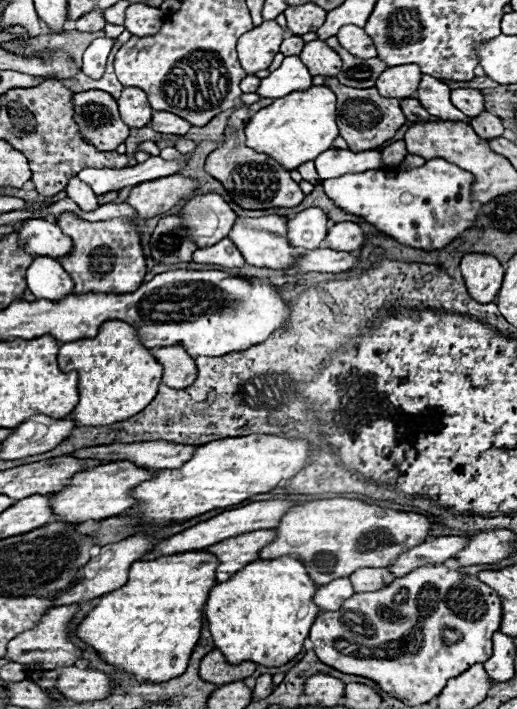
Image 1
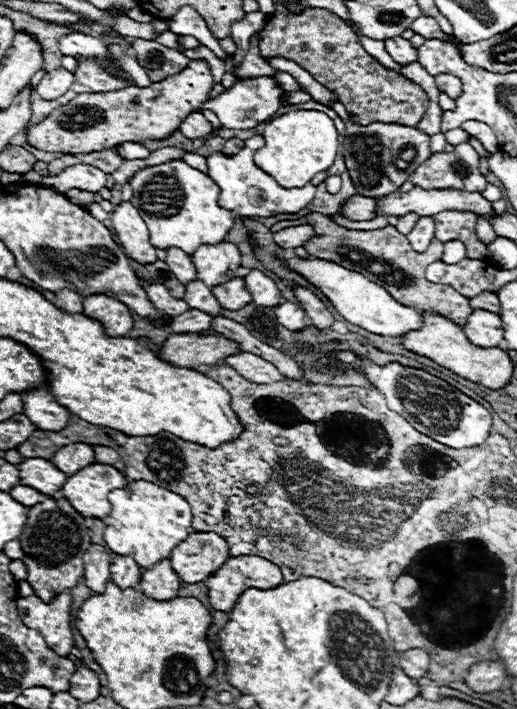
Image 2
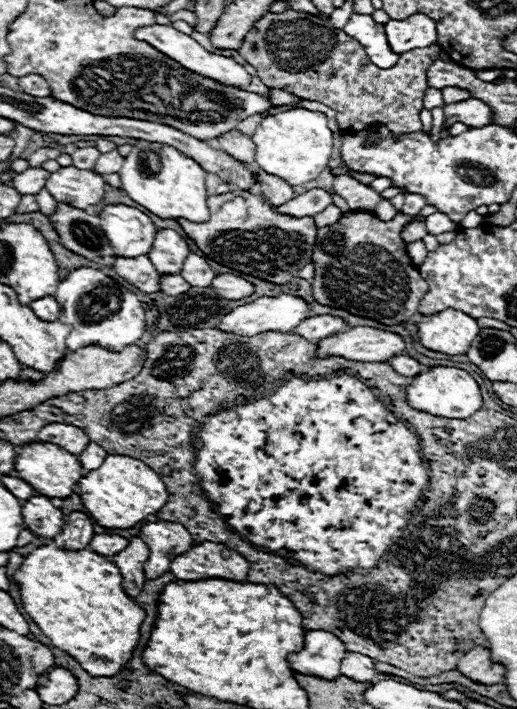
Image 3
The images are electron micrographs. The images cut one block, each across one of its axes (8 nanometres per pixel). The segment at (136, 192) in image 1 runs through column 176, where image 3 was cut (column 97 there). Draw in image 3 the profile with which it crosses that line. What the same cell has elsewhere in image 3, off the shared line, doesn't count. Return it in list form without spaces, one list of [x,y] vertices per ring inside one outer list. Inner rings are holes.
[[[64,166],[52,172],[46,180],[46,190],[58,200],[74,208],[86,208],[98,204],[104,196],[104,180],[92,170],[78,170]]]

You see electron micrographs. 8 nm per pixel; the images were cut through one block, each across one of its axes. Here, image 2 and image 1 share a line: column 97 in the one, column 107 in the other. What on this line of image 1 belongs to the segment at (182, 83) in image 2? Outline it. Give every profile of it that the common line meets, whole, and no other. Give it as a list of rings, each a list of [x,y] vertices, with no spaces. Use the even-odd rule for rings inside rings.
[[[86,90],[84,94],[74,94],[72,96],[74,102],[74,122],[80,126],[80,134],[82,138],[86,138],[88,144],[96,146],[96,150],[116,150],[126,138],[128,138],[128,126],[124,126],[124,122],[120,120],[120,112],[118,112],[118,104],[112,96],[104,94],[102,90]]]

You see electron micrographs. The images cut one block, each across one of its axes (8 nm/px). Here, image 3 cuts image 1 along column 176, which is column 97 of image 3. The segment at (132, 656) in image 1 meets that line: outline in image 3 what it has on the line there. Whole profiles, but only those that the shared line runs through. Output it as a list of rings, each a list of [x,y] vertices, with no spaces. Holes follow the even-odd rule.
[[[46,540],[40,548],[32,550],[22,566],[14,572],[14,582],[20,588],[20,598],[26,608],[26,614],[38,624],[42,634],[50,638],[50,642],[72,654],[88,670],[92,676],[114,676],[124,662],[130,658],[132,650],[138,644],[140,624],[144,620],[144,610],[132,602],[128,594],[122,590],[122,574],[120,570],[106,560],[104,556],[92,550],[64,550],[58,548],[52,540]]]

